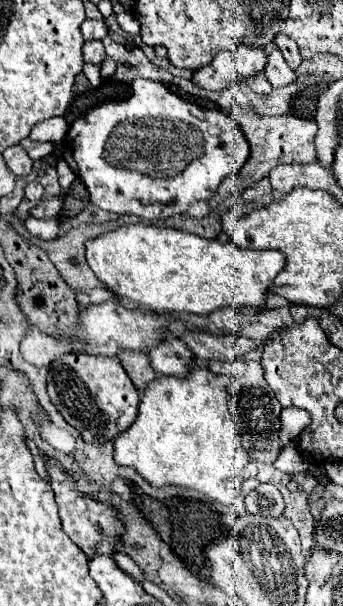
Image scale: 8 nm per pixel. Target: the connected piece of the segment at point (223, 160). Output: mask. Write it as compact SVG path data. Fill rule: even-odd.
M136 78L130 84L128 98L106 100L70 126L62 142L62 156L86 184L94 206L114 214L132 214L154 222L186 214L190 204L208 200L224 178L246 164L250 144L236 120L232 120L224 110L202 108L172 94L162 82Z

